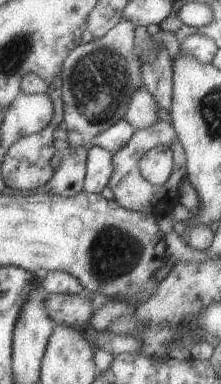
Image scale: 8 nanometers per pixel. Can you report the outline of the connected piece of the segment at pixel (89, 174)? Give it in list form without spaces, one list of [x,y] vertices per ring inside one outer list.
[[[99,146],[88,147],[87,153],[84,189],[92,194],[101,193],[114,175],[113,154]]]

